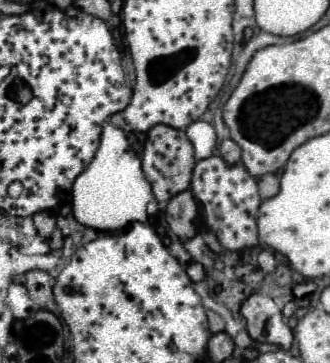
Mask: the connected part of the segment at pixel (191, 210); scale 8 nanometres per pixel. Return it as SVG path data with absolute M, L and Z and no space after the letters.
M181 191L181 195L175 195L165 209L165 219L171 227L171 231L181 239L187 241L195 235L195 219L197 219L197 203L193 199L193 193Z

